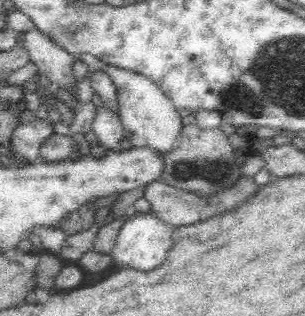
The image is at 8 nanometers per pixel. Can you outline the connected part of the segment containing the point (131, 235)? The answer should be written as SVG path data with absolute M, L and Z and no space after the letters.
M130 212L129 218L125 221L116 236L116 243L111 255L120 267L131 267L139 271L151 271L157 265L163 263L165 253L171 247L171 234L173 228L167 223L160 221L152 212L139 214Z

